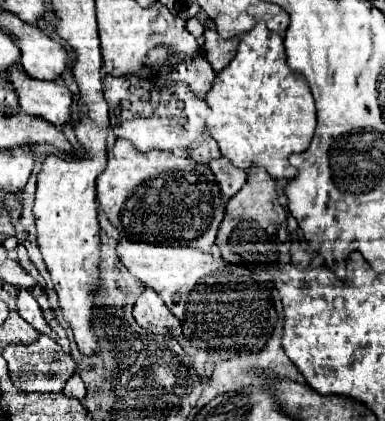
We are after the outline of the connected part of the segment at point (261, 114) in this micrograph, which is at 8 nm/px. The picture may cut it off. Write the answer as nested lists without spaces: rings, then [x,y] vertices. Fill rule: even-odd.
[[[257,22],[247,34],[243,34],[233,62],[215,76],[211,90],[205,94],[205,102],[211,108],[215,122],[209,126],[209,132],[217,140],[223,158],[233,162],[233,166],[247,170],[255,164],[265,168],[275,180],[289,180],[297,174],[297,170],[289,164],[289,156],[307,150],[315,132],[315,104],[309,84],[301,78],[301,74],[293,74],[287,66],[281,34],[267,30],[265,22]]]

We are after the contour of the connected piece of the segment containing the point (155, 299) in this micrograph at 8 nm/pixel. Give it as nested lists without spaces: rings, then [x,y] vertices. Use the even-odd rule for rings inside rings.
[[[149,288],[143,290],[143,294],[135,302],[133,316],[141,328],[151,330],[153,334],[169,334],[169,336],[181,334],[181,324],[163,304],[161,296],[155,294],[155,290]]]

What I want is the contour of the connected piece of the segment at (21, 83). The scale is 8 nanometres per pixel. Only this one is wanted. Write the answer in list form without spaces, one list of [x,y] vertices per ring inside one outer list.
[[[13,64],[5,76],[17,90],[17,102],[23,112],[35,114],[53,126],[65,126],[71,116],[71,92],[59,82],[45,82],[25,74],[19,64]]]

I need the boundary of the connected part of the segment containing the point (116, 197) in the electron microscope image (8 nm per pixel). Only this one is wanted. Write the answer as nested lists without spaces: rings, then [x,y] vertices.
[[[117,138],[115,144],[107,150],[107,168],[97,178],[97,202],[107,220],[117,226],[123,238],[157,246],[189,246],[203,252],[209,252],[215,244],[217,228],[225,214],[225,202],[221,200],[219,184],[207,166],[165,150],[149,150],[141,154],[121,138]]]

